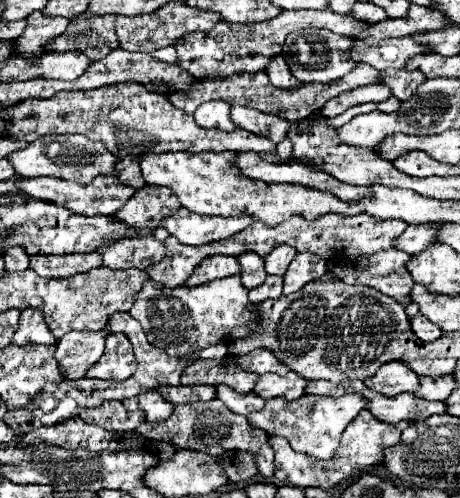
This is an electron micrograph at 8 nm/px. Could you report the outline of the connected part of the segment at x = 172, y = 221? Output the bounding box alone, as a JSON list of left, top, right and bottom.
[162,208,254,246]

